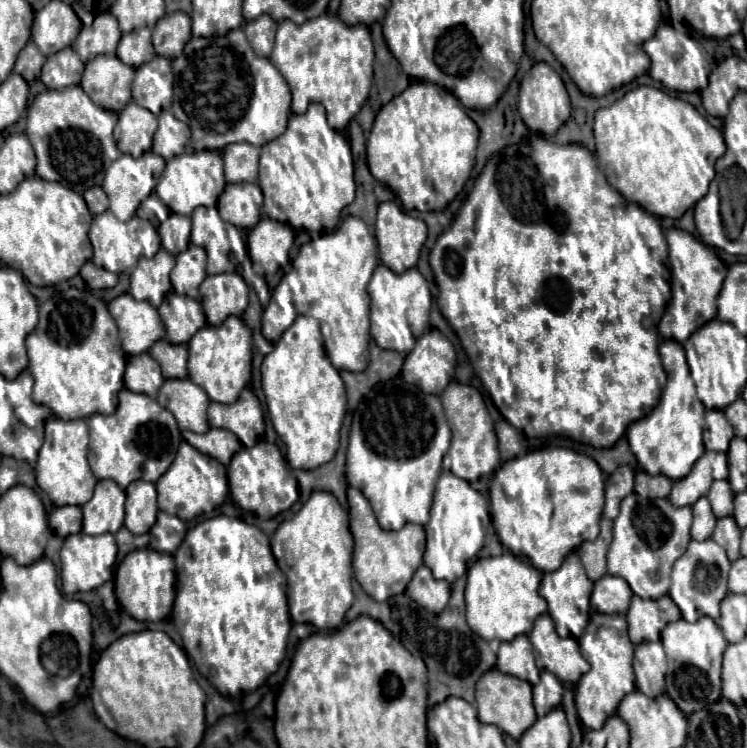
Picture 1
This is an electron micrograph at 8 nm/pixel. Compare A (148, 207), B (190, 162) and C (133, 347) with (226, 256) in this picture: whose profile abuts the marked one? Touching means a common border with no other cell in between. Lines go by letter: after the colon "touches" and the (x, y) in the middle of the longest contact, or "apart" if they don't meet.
A: apart
B: touches (201, 205)
C: apart

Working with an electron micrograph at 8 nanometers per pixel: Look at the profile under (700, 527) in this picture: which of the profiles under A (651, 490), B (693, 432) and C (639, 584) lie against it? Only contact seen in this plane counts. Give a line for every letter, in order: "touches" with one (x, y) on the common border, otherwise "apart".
A: apart
B: apart
C: touches (691, 522)

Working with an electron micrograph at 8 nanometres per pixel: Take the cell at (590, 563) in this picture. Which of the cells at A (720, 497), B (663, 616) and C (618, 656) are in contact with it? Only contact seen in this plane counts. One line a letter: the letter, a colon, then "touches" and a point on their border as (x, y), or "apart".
A: apart
B: apart
C: apart

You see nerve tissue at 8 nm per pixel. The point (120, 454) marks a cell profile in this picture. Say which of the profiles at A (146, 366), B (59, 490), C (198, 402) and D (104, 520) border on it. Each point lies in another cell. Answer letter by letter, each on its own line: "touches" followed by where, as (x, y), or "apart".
A: touches (139, 392)
B: touches (87, 451)
C: touches (170, 413)
D: touches (112, 481)

